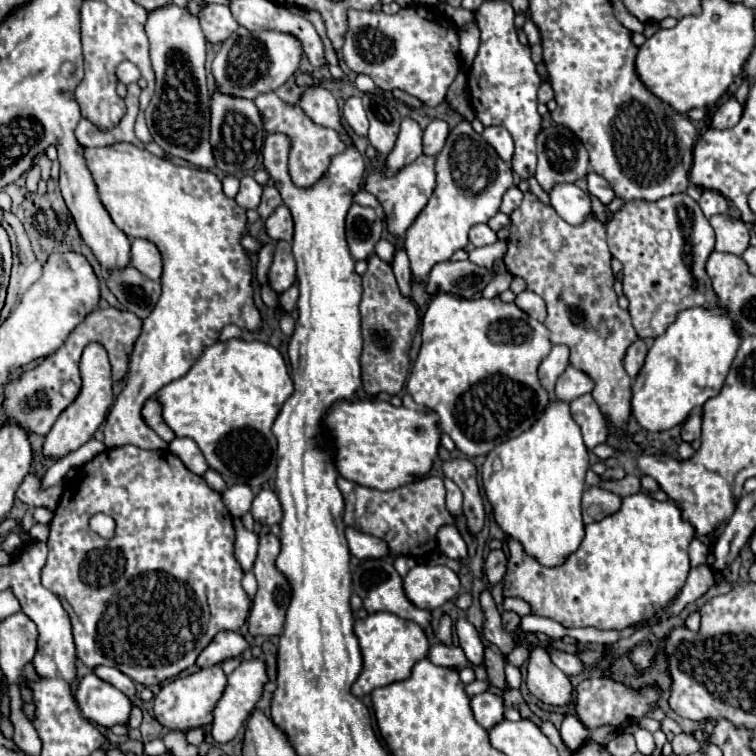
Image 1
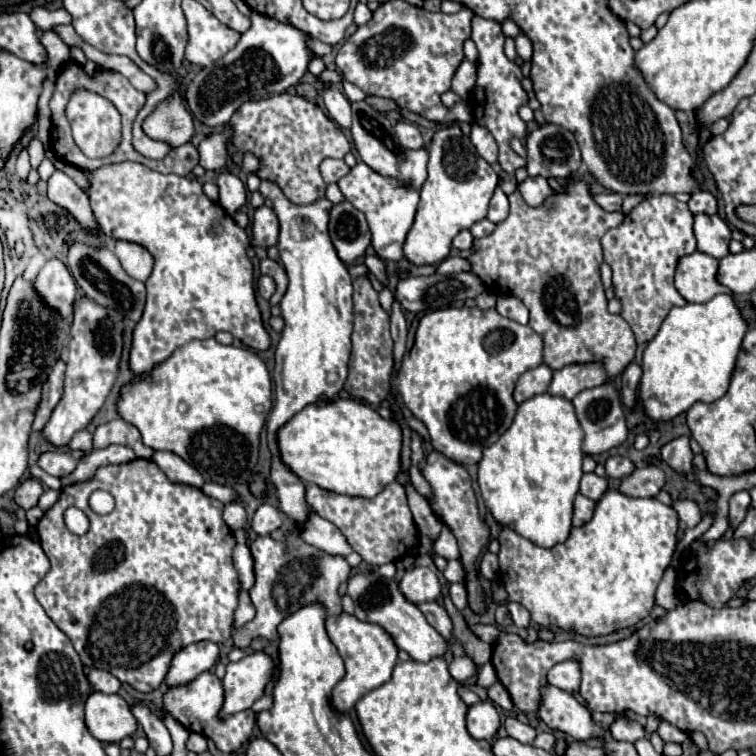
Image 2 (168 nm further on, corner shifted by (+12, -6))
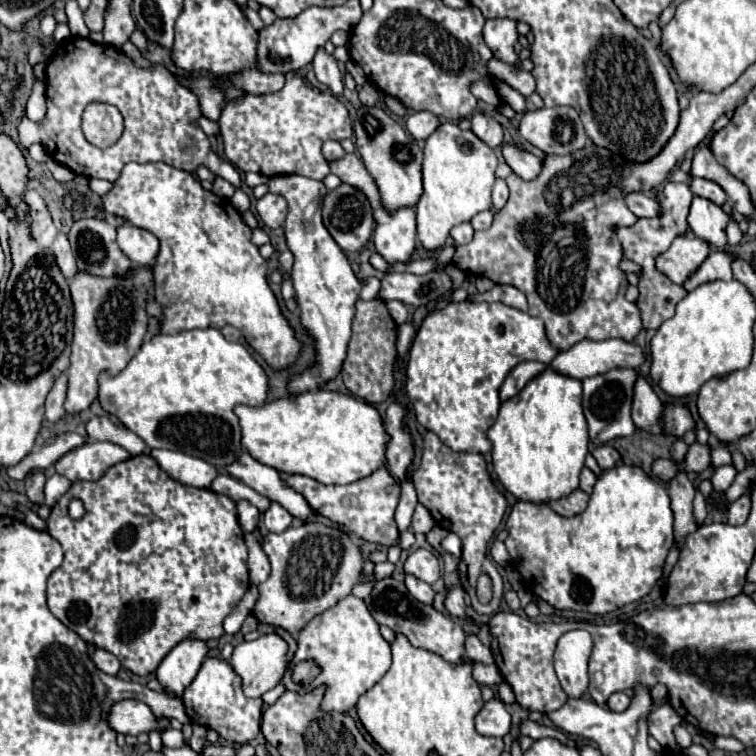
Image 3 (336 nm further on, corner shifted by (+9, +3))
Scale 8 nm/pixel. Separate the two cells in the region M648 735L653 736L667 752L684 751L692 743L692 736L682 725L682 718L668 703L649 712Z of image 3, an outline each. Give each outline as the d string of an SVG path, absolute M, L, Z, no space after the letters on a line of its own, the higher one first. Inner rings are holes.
M668 703L654 707L649 712L648 735L653 736L662 748L667 752L677 752L677 745L674 738L674 729L682 725L682 718L675 712L675 709Z
M677 725L674 729L674 738L677 745L677 750L684 751L689 748L692 743L692 736L683 725Z

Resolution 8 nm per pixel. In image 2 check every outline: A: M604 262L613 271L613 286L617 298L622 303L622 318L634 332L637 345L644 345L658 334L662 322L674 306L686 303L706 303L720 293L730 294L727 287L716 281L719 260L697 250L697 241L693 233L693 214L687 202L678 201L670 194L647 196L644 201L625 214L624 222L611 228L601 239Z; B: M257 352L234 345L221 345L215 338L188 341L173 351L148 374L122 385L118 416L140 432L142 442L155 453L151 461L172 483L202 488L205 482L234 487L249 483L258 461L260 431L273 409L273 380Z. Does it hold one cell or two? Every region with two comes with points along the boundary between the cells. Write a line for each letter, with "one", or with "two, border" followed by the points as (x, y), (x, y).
A: two, border (696, 250), (682, 256), (677, 261), (673, 274), (675, 288), (687, 301)
B: two, border (155, 452), (157, 450), (169, 450), (177, 454), (191, 464), (205, 481)

